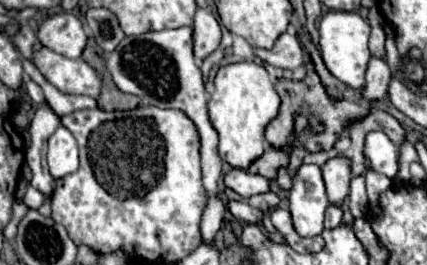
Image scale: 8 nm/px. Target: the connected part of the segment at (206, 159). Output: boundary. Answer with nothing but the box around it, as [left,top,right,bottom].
[108,27,224,241]

